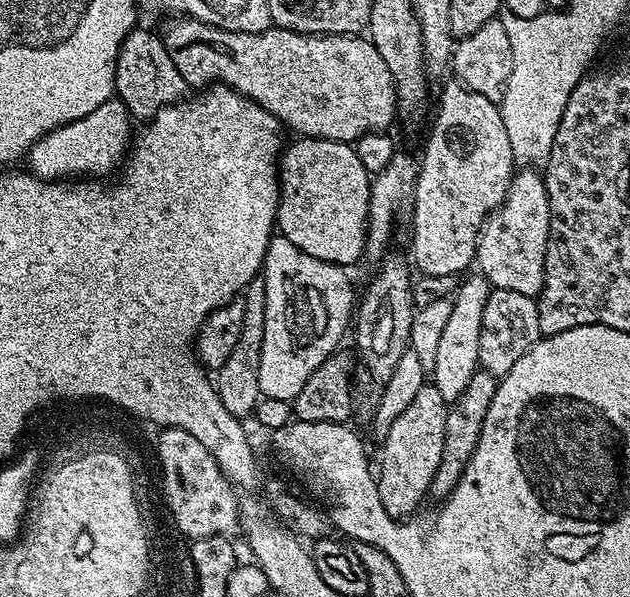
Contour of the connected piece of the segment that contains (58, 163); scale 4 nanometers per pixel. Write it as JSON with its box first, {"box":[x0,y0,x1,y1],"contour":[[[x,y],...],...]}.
{"box":[28,98,131,180],"contour":[[[110,98],[99,104],[95,112],[87,112],[87,116],[79,120],[47,131],[29,149],[28,173],[50,180],[81,180],[86,176],[105,176],[101,174],[109,174],[113,169],[116,171],[126,161],[127,151],[131,146],[129,122],[131,123],[131,115],[128,108],[122,104],[120,98]]]}

